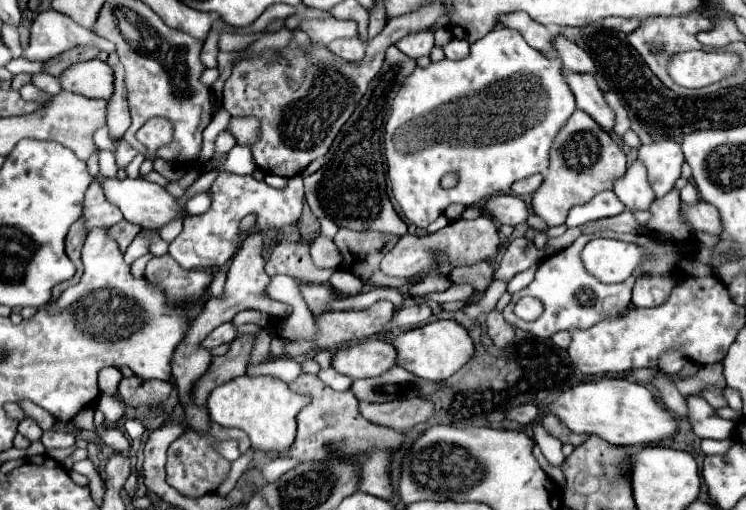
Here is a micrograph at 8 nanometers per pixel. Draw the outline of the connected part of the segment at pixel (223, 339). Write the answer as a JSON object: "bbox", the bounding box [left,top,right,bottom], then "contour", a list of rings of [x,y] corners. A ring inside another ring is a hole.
{"bbox":[204,321,236,349],"contour":[[[228,321],[228,323],[222,323],[220,327],[216,327],[206,339],[204,339],[204,345],[206,349],[212,349],[216,345],[222,345],[222,343],[232,343],[236,339],[236,327]]]}

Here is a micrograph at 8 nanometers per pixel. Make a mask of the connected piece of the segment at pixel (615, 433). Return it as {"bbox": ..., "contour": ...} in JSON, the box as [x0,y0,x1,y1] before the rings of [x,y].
{"bbox":[550,379,676,445],"contour":[[[596,379],[578,383],[572,389],[558,395],[550,413],[560,419],[574,433],[596,435],[612,445],[648,445],[664,437],[672,437],[676,431],[676,419],[656,403],[652,391],[628,379]]]}

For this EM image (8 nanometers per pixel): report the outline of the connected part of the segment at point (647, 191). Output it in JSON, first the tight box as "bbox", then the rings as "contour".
{"bbox":[614,161,656,211],"contour":[[[634,161],[628,165],[624,177],[620,177],[614,183],[614,193],[630,211],[648,211],[652,201],[656,199],[650,183],[646,179],[644,165],[640,161]]]}

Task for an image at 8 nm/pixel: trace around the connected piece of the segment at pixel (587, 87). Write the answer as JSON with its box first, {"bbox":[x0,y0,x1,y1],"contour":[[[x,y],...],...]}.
{"bbox":[564,71,616,133],"contour":[[[566,71],[564,75],[576,97],[576,107],[588,113],[600,127],[604,127],[604,131],[612,133],[616,125],[616,115],[606,103],[604,93],[598,89],[594,75],[570,75]]]}

